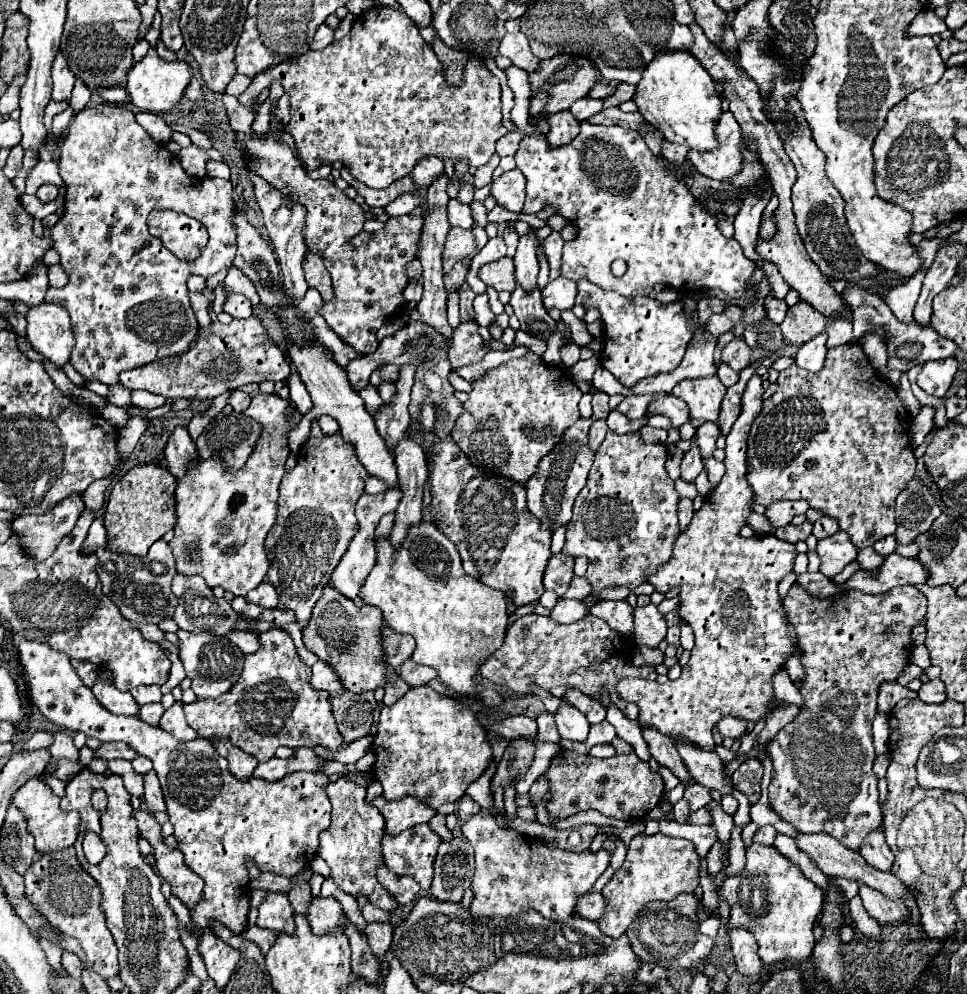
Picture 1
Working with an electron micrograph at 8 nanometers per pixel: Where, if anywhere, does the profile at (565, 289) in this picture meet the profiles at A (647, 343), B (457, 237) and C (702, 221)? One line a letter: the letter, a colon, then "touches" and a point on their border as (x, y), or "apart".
A: touches (576, 292)
B: apart
C: touches (568, 278)

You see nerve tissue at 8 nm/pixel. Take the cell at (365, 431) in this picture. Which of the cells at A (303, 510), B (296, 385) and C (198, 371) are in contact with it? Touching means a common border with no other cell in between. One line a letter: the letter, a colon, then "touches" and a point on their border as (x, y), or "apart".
A: touches (355, 453)
B: touches (308, 392)
C: touches (287, 356)

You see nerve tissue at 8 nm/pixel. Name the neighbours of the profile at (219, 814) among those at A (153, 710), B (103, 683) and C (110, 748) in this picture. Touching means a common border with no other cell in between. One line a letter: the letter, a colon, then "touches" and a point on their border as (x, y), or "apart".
A: touches (147, 722)
B: touches (108, 709)
C: touches (124, 744)

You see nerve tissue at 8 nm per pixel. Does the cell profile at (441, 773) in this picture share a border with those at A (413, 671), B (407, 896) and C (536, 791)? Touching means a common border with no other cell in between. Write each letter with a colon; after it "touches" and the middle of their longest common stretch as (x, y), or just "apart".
A: touches (418, 685)
B: apart
C: apart

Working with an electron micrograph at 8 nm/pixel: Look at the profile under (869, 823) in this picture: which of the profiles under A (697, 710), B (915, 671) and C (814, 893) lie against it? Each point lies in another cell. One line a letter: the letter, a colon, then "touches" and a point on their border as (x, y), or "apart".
A: touches (784, 610)
B: touches (901, 670)
C: apart

